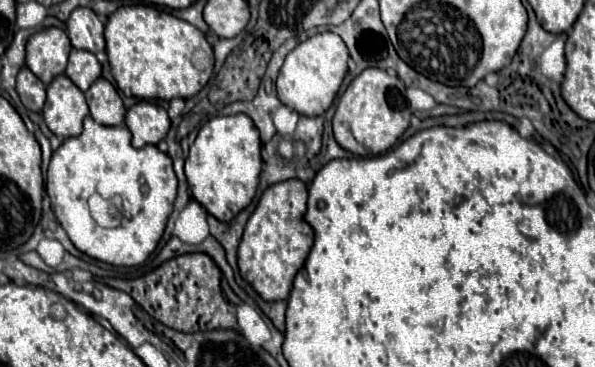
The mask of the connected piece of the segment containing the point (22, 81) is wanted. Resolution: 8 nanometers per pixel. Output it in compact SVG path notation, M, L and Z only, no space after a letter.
M28 67L20 69L20 73L18 73L16 91L18 91L24 107L28 107L30 111L42 113L42 107L46 101L46 87Z

